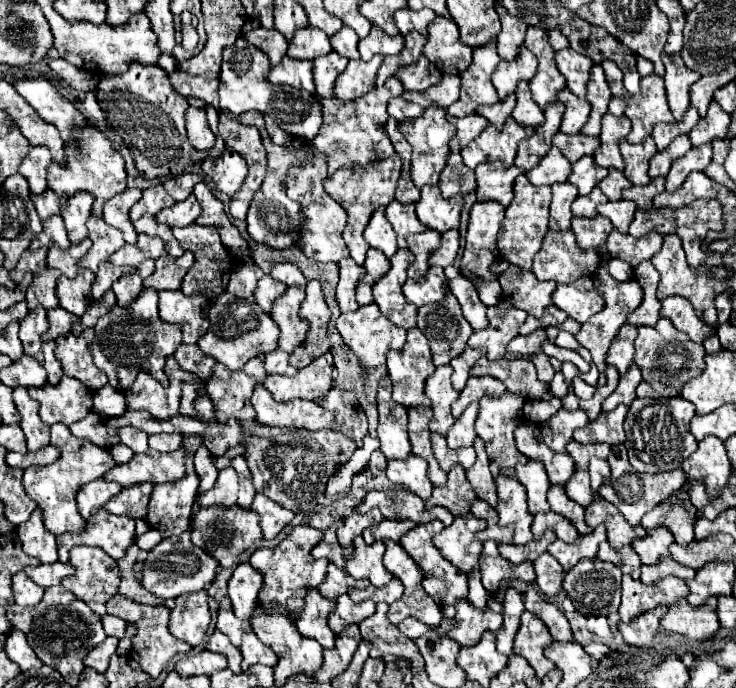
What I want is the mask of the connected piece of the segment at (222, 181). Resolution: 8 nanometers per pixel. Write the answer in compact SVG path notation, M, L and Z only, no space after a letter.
M226 148L226 152L212 160L204 160L202 162L202 170L204 174L216 184L216 188L228 196L234 196L242 184L244 184L244 176L248 174L246 170L246 160L238 154L238 152L232 152L230 148Z

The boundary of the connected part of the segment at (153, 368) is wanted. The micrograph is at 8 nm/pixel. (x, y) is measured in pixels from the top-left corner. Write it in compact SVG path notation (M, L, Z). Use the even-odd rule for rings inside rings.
M144 288L140 298L134 300L128 308L114 306L106 316L98 320L94 332L96 338L90 346L94 364L108 376L108 384L118 390L128 390L140 370L150 372L158 380L164 380L166 356L172 356L176 348L182 344L180 326L160 320L158 294L150 288Z

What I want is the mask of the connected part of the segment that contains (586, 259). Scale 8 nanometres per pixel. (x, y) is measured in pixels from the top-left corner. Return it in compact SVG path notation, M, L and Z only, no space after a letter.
M548 230L540 252L534 256L532 272L540 280L554 280L572 284L580 276L592 276L600 264L600 258L592 250L580 250L572 230L552 232Z

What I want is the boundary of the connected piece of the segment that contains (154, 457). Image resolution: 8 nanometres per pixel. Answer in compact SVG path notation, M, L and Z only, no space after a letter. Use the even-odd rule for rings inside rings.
M178 448L174 452L144 452L136 454L128 464L114 466L104 480L118 482L124 488L130 488L132 484L142 484L142 482L176 482L186 476L186 452L184 448Z

